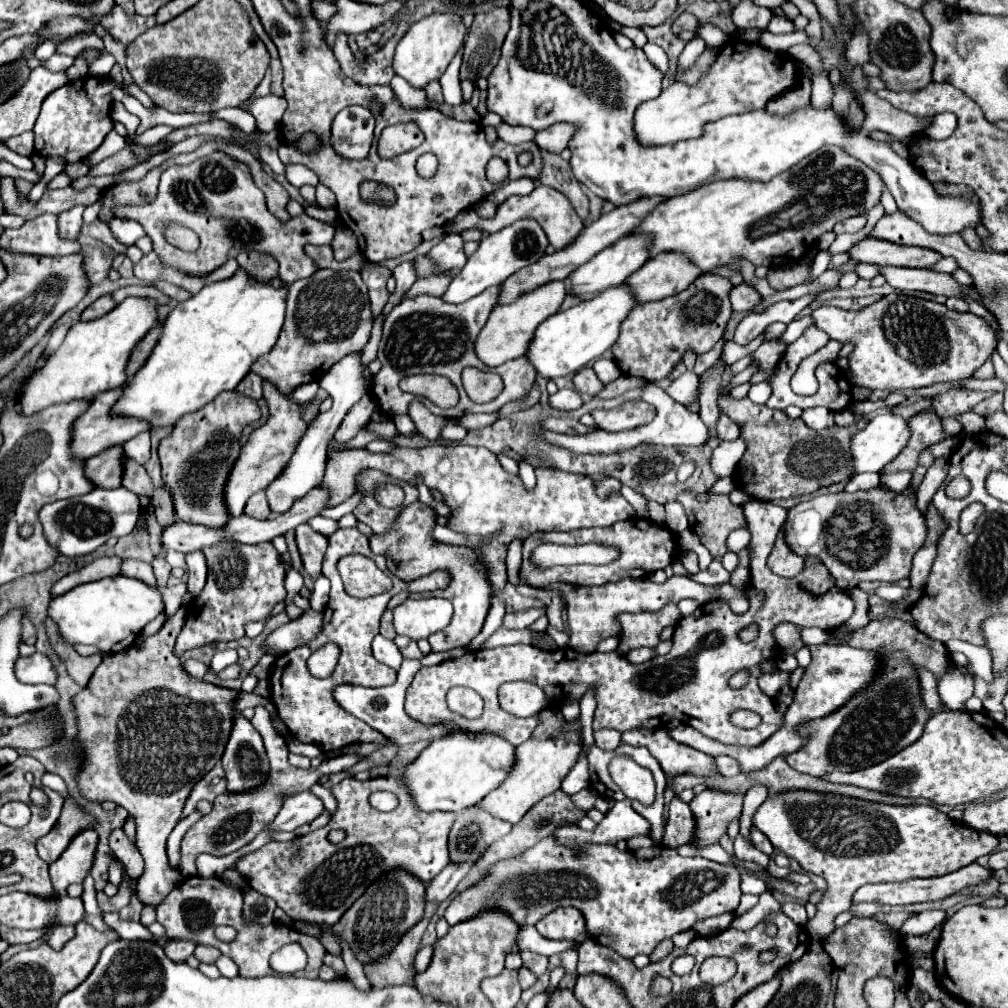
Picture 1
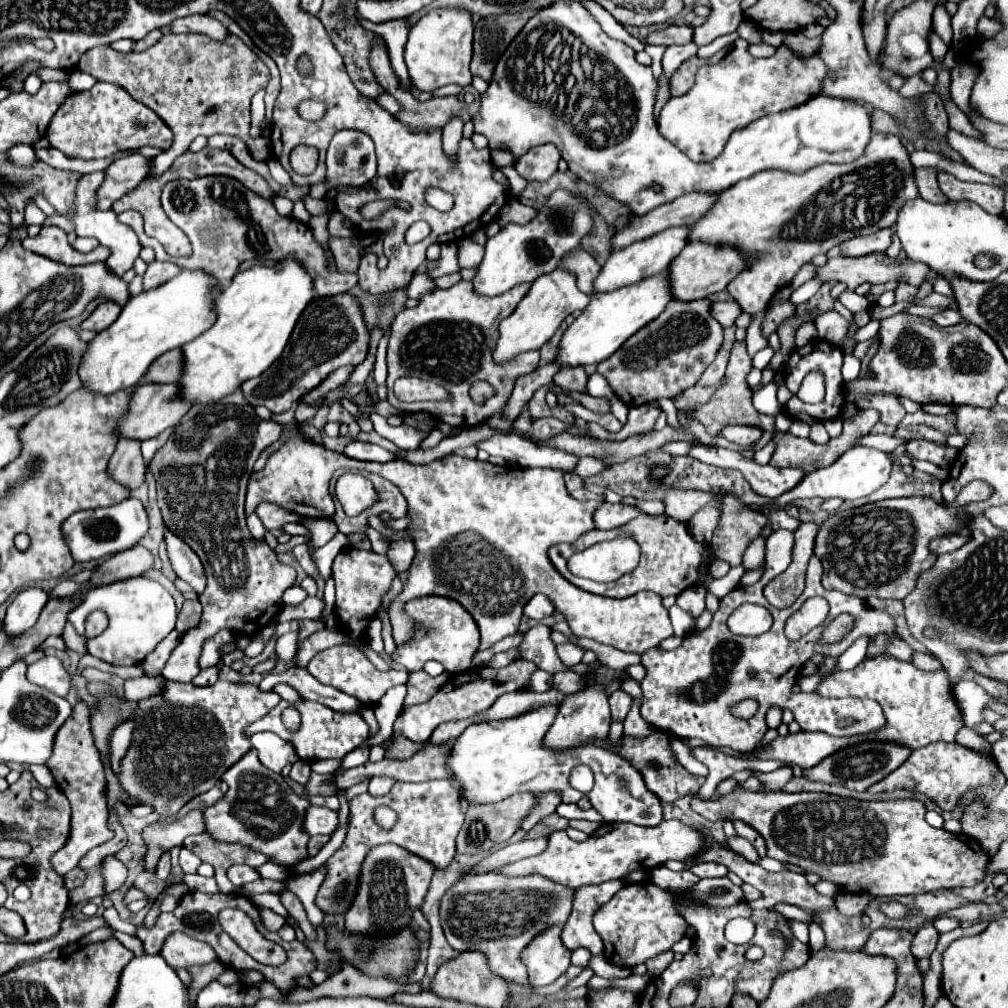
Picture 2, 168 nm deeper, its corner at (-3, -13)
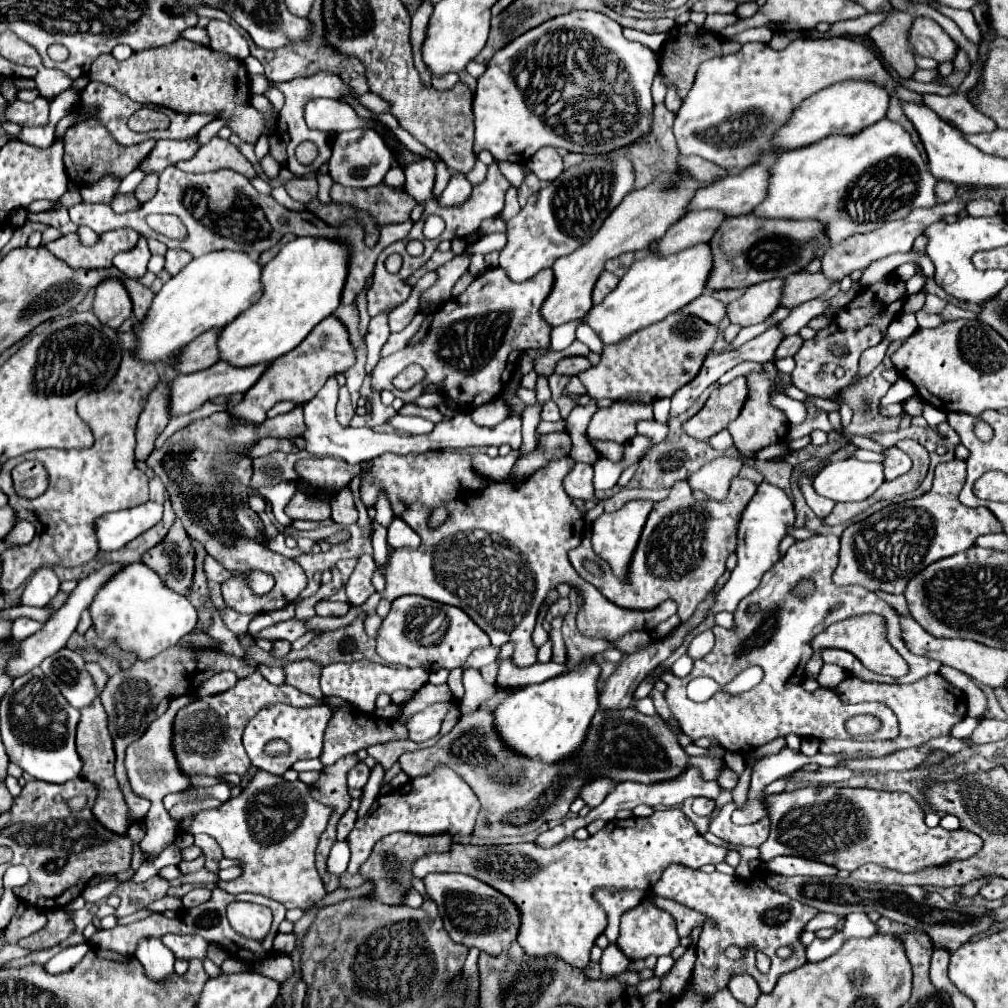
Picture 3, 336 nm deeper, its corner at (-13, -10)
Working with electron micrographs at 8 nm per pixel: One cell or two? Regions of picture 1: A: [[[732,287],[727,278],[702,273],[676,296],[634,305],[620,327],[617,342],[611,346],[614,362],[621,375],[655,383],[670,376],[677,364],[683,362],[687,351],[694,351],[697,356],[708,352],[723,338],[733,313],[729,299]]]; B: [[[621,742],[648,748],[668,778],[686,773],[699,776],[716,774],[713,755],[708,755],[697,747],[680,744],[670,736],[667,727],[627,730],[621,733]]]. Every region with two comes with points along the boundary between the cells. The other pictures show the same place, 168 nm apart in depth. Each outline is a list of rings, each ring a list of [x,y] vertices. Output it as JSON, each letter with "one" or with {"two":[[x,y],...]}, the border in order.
{"A":"one","B":"one"}

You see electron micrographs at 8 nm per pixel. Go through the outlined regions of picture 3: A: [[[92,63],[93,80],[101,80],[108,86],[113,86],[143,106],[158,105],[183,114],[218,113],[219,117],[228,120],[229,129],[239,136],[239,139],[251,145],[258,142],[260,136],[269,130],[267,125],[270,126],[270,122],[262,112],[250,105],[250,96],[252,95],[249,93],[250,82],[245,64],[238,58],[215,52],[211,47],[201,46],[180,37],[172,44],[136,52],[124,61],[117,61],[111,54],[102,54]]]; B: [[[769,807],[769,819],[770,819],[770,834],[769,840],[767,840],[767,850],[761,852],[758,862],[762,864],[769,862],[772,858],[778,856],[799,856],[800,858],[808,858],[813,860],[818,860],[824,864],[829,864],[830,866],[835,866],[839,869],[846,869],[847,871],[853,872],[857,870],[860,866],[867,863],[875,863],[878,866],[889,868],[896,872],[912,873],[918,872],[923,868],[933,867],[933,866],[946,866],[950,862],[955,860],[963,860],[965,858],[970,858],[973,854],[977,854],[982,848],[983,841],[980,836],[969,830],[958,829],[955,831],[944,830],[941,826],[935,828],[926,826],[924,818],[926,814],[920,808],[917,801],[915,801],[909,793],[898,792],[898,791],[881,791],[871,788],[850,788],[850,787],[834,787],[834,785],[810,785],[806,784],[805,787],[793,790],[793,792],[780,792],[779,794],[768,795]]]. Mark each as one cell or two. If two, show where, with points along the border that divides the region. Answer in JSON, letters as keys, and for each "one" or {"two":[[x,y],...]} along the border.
{"A":"one","B":"one"}

